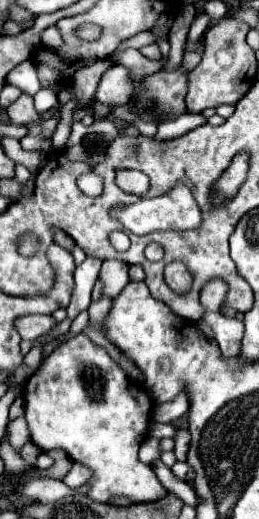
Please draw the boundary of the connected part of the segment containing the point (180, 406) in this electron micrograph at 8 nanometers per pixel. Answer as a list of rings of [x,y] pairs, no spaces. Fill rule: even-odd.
[[[180,391],[178,397],[170,403],[160,403],[154,407],[154,421],[158,423],[172,423],[174,419],[182,417],[190,407],[190,399],[188,399],[188,393],[186,391]]]

